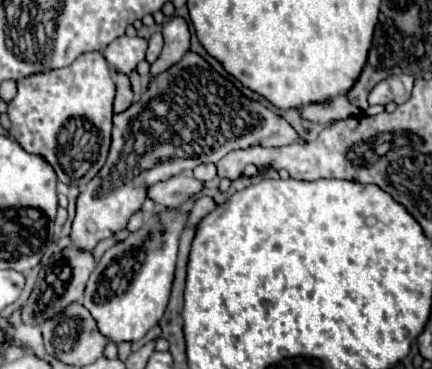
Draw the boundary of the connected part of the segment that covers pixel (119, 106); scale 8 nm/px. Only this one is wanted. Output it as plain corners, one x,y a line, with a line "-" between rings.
115,73
115,83
117,83
117,95
115,95
113,111
115,113
123,113
125,109
129,109
133,105
133,91
131,91
127,75

